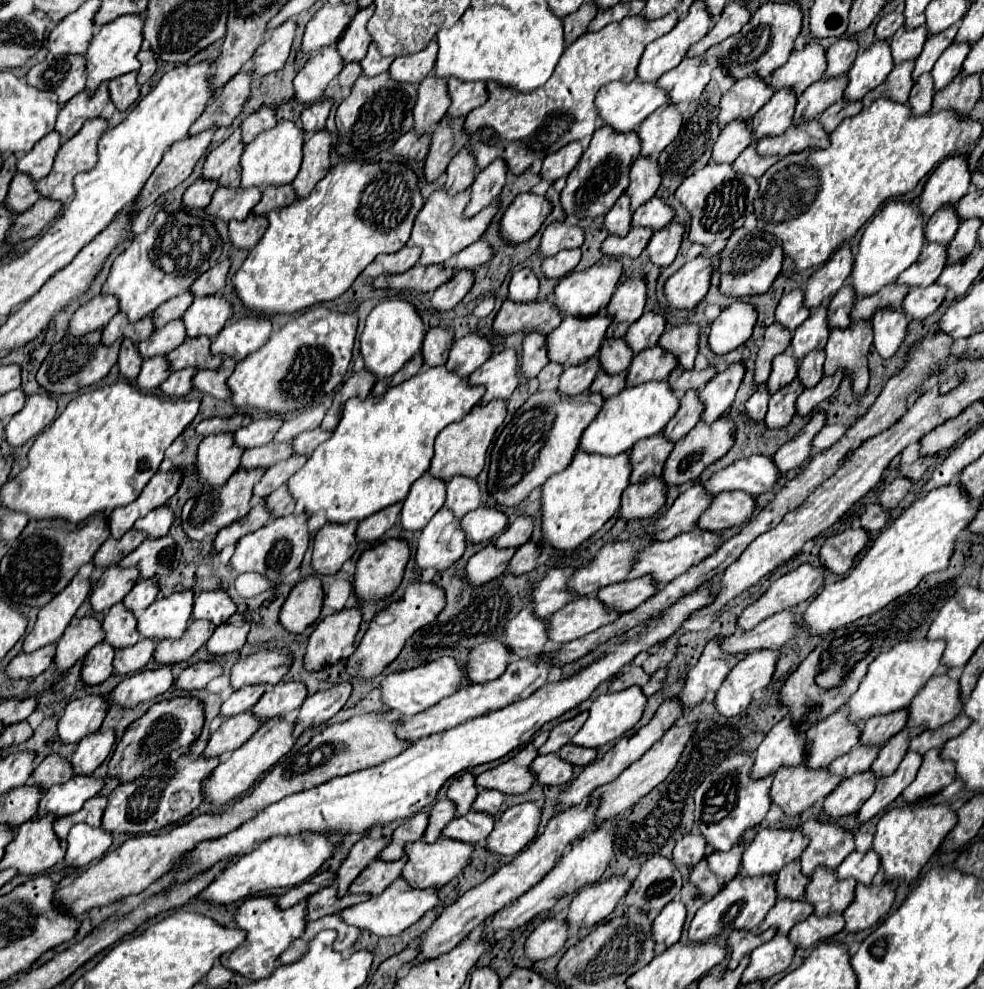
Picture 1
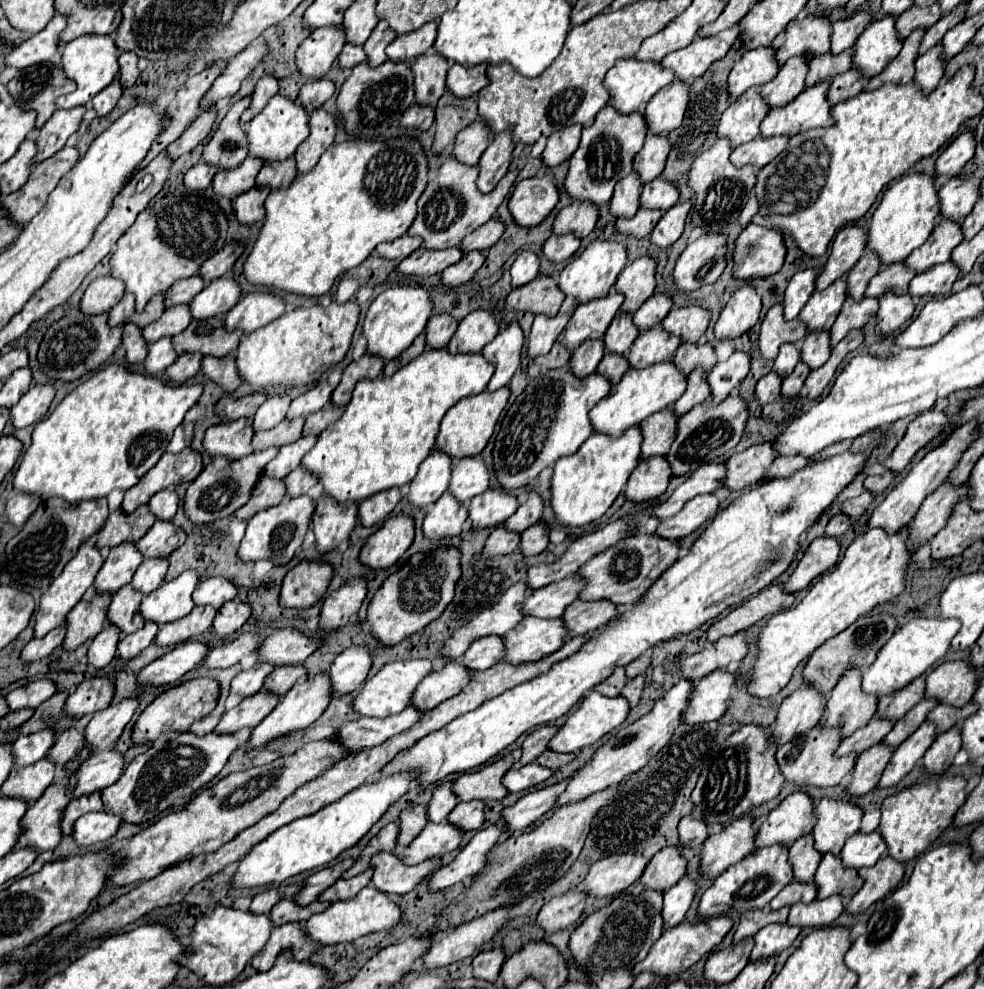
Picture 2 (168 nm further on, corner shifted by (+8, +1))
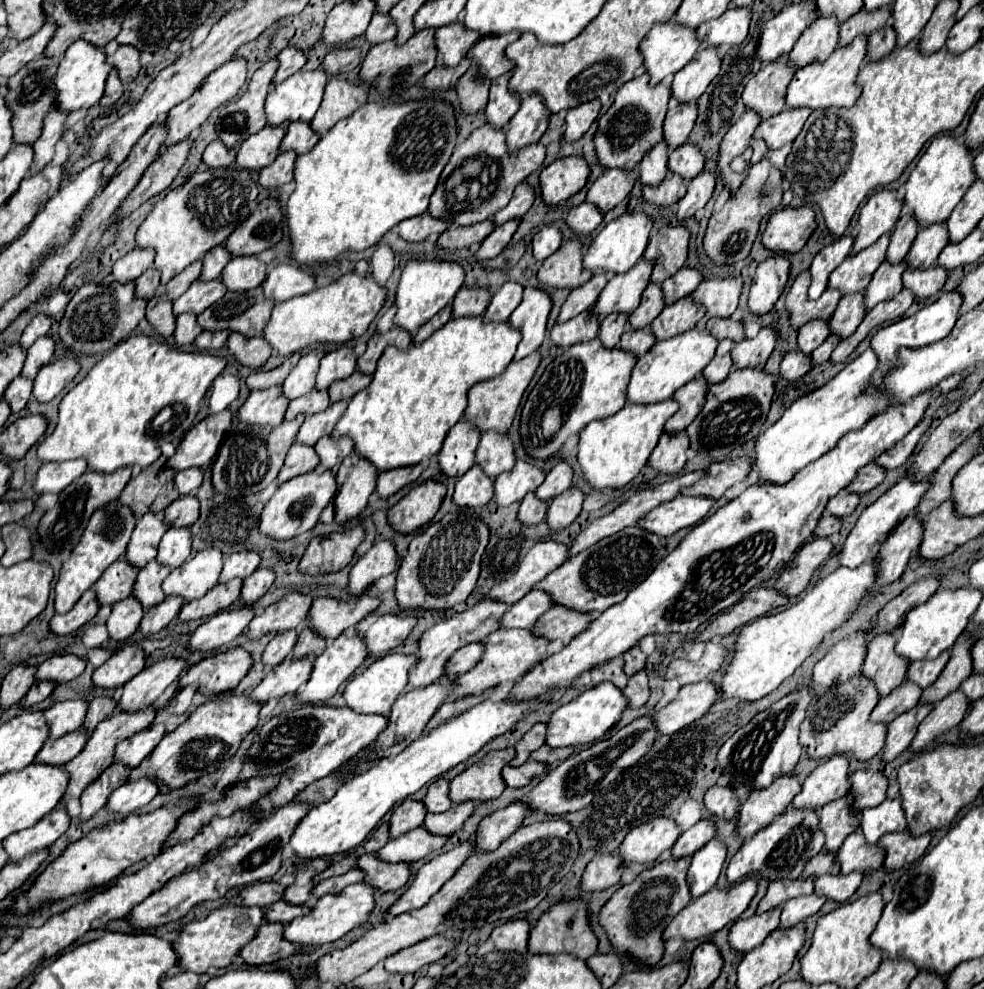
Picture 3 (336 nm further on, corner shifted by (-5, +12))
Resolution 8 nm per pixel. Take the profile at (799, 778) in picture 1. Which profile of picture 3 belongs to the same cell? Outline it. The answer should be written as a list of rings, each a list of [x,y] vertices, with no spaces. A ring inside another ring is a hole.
[[[856,675],[846,683],[832,685],[816,703],[810,705],[804,723],[800,725],[800,743],[812,759],[828,759],[832,755],[854,755],[856,759],[870,759],[882,747],[886,739],[886,723],[872,723],[870,713],[878,703],[876,685],[864,677]]]

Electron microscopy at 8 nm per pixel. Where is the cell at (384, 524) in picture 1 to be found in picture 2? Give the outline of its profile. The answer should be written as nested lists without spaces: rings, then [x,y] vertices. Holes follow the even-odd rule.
[[[387,490],[387,494],[375,494],[375,498],[367,498],[367,502],[359,506],[361,524],[365,528],[371,528],[383,522],[399,500],[401,500],[401,490]]]

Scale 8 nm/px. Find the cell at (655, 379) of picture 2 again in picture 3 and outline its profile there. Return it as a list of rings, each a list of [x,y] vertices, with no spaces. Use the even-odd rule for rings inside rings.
[[[692,327],[680,335],[674,335],[672,339],[656,341],[654,347],[638,359],[632,371],[632,379],[628,385],[628,401],[644,405],[670,399],[676,393],[676,389],[696,379],[704,371],[704,367],[712,361],[716,347],[718,347],[716,337],[700,327]]]

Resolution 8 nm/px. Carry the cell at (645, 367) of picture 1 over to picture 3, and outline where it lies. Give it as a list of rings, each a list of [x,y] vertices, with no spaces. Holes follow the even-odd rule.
[[[690,295],[674,301],[670,305],[664,307],[664,311],[652,321],[652,333],[656,335],[656,339],[670,339],[678,333],[684,333],[692,327],[696,327],[696,323],[704,317],[706,307],[702,307],[698,301],[692,301]]]

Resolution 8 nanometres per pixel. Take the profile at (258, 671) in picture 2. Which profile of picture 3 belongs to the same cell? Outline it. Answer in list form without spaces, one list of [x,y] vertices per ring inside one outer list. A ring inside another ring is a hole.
[[[294,629],[276,635],[276,637],[268,643],[268,647],[266,647],[264,655],[262,655],[266,669],[276,667],[276,665],[282,663],[286,657],[290,657],[290,655],[292,655],[292,649],[294,649],[294,645],[296,645],[296,639],[298,639],[298,633],[296,633]]]

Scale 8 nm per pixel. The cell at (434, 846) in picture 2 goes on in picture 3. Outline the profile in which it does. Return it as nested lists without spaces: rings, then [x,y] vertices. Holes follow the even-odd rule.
[[[416,827],[398,839],[388,841],[380,851],[376,851],[376,857],[384,863],[414,863],[422,857],[426,857],[434,849],[442,849],[442,845],[448,841],[448,837],[436,837],[428,835],[422,827]]]

